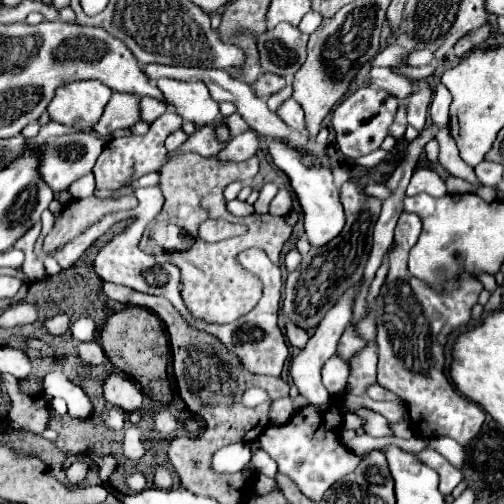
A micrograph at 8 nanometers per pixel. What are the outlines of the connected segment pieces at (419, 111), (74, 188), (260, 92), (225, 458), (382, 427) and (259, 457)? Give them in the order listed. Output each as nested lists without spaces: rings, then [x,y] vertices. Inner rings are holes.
[[[420,80],[416,90],[408,98],[408,124],[422,130],[428,116],[428,106],[432,102],[432,88],[426,80]]]
[[[91,172],[72,183],[68,190],[74,199],[92,196],[95,190],[95,178],[93,173]]]
[[[268,72],[260,74],[260,78],[252,84],[256,96],[262,98],[262,100],[266,100],[266,98],[270,98],[272,94],[280,92],[284,86],[286,86],[286,80],[284,80],[284,78],[276,76],[276,74],[268,74]]]
[[[246,442],[224,446],[212,458],[214,470],[216,472],[228,472],[228,474],[240,472],[248,462],[250,462],[250,446]]]
[[[358,410],[356,414],[360,414],[362,418],[366,418],[366,426],[364,430],[370,436],[392,436],[392,430],[388,428],[388,420],[372,410]]]
[[[258,450],[254,456],[252,456],[252,464],[256,466],[256,470],[260,470],[260,472],[264,472],[266,476],[276,476],[276,462],[264,452],[264,450]]]

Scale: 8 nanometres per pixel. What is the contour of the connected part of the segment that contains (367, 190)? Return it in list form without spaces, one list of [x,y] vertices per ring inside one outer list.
[[[372,183],[363,188],[365,195],[369,197],[376,197],[380,200],[385,200],[390,196],[390,190],[386,188],[384,183]]]

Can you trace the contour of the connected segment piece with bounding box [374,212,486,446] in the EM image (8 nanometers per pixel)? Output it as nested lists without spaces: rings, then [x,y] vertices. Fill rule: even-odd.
[[[402,212],[398,218],[398,224],[396,224],[396,232],[394,232],[394,248],[388,252],[388,260],[390,260],[388,276],[386,276],[384,286],[380,288],[380,294],[374,300],[374,324],[376,324],[376,342],[378,342],[376,382],[382,388],[394,392],[406,404],[406,408],[410,408],[412,430],[416,436],[420,436],[420,438],[448,436],[466,446],[472,438],[478,436],[478,432],[486,420],[486,412],[476,402],[470,402],[466,396],[462,396],[448,382],[444,352],[446,352],[446,342],[448,342],[450,332],[464,328],[470,322],[470,310],[478,302],[478,294],[484,290],[484,286],[478,280],[464,274],[460,282],[448,282],[446,292],[438,294],[438,292],[432,292],[432,288],[428,288],[422,280],[416,280],[408,272],[406,262],[408,262],[408,250],[412,248],[412,244],[416,244],[418,232],[420,232],[420,218],[416,214]]]

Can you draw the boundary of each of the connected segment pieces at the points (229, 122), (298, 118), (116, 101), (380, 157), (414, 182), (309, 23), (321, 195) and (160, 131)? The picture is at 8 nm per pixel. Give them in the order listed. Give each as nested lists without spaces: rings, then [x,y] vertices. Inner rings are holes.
[[[232,114],[232,116],[226,116],[224,118],[224,124],[228,126],[228,130],[230,130],[230,140],[232,138],[236,138],[238,134],[242,134],[242,132],[246,132],[246,130],[250,130],[250,126],[244,122],[244,118],[242,116],[238,116],[238,114]]]
[[[294,98],[286,100],[286,102],[278,108],[278,114],[280,114],[280,118],[282,118],[290,128],[300,130],[300,132],[306,130],[306,124],[304,124],[304,112],[302,112],[300,104],[296,104]],[[288,118],[292,118],[292,120],[288,120]]]
[[[114,92],[100,122],[96,124],[96,132],[108,136],[118,128],[132,128],[138,122],[138,100],[140,96]]]
[[[379,149],[376,150],[370,154],[367,154],[365,156],[362,156],[358,159],[356,159],[354,162],[357,165],[366,167],[366,168],[373,168],[375,167],[378,163],[386,159],[388,156],[388,152]]]
[[[418,168],[414,174],[412,174],[412,180],[410,180],[410,186],[406,190],[406,196],[416,196],[420,192],[428,192],[430,196],[434,198],[440,198],[440,196],[446,196],[446,186],[444,186],[444,180],[430,168]]]
[[[308,12],[304,18],[302,18],[302,22],[300,22],[300,30],[304,32],[304,34],[312,34],[318,26],[320,26],[320,22],[322,22],[322,16],[318,14],[318,12]]]
[[[272,140],[268,146],[274,164],[290,178],[290,186],[298,194],[298,200],[304,210],[304,230],[308,234],[308,240],[312,246],[324,246],[328,244],[342,228],[344,228],[344,210],[338,198],[338,188],[334,186],[332,172],[328,166],[316,166],[316,168],[306,168],[300,162],[300,152],[294,152],[294,148],[288,148],[284,142]]]
[[[166,110],[158,120],[150,124],[150,130],[144,136],[112,138],[110,142],[106,142],[96,162],[96,188],[116,190],[148,173],[159,171],[166,162],[166,154],[168,154],[164,148],[164,140],[168,138],[168,134],[178,130],[180,124],[182,124],[180,116],[174,110]]]

